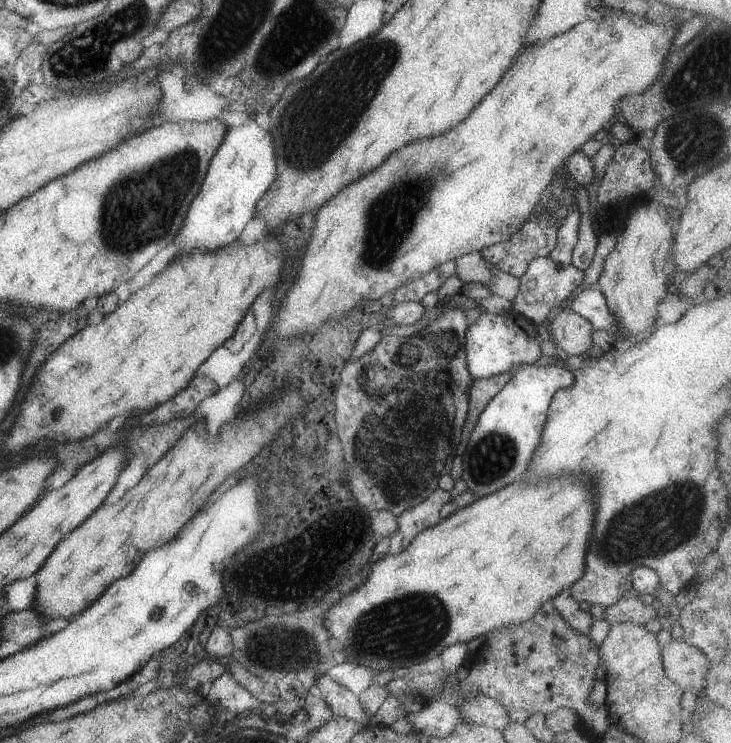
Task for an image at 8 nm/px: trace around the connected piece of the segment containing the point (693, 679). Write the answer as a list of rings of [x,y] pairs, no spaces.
[[[671,638],[667,643],[661,645],[660,655],[665,676],[683,690],[693,690],[697,694],[697,688],[703,686],[703,674],[707,672],[707,657],[703,658],[703,654],[697,648],[688,645],[680,638]]]

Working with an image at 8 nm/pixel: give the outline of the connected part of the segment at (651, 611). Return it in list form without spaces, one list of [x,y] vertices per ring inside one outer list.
[[[635,592],[623,593],[615,604],[604,609],[604,620],[610,625],[630,622],[634,625],[647,626],[657,617],[656,610],[651,605],[643,604]]]

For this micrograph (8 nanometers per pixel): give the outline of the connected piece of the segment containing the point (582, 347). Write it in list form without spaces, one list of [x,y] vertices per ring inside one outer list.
[[[559,309],[550,322],[550,332],[558,353],[563,357],[581,355],[591,346],[593,331],[589,321],[571,309]]]

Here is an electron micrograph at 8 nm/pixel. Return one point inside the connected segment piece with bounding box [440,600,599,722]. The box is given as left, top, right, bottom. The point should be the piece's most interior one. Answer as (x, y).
(541, 664)

